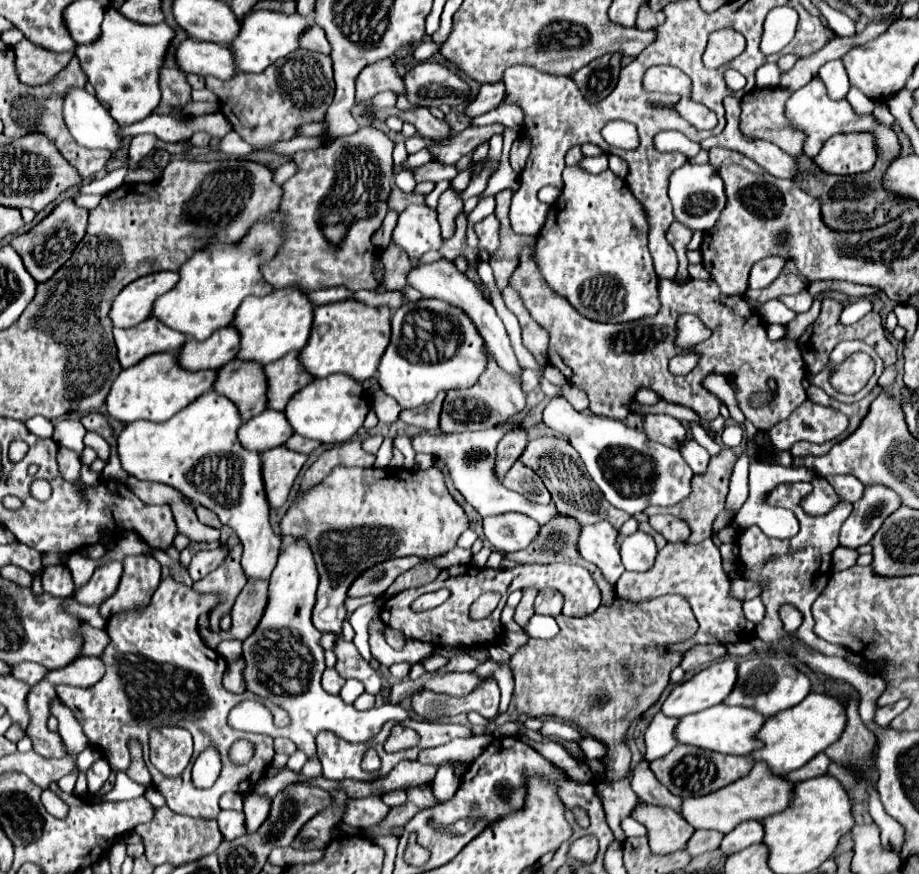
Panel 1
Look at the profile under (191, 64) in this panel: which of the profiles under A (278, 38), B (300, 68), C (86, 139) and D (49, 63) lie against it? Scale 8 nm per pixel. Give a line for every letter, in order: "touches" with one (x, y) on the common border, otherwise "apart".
A: touches (235, 58)
B: touches (220, 78)
C: apart
D: apart

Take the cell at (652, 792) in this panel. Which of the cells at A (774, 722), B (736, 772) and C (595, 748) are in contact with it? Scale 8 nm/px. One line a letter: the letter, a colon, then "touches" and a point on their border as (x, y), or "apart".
A: apart
B: touches (662, 783)
C: apart

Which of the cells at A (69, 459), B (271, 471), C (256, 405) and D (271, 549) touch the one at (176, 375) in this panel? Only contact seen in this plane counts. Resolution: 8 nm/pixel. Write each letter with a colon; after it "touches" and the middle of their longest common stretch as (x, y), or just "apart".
A: apart
B: apart
C: touches (216, 380)
D: touches (173, 415)

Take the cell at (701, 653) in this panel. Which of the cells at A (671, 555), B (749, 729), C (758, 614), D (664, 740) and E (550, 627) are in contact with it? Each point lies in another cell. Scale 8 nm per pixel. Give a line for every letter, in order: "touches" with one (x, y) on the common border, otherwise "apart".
A: touches (705, 644)
B: apart
C: apart
D: apart
E: apart

